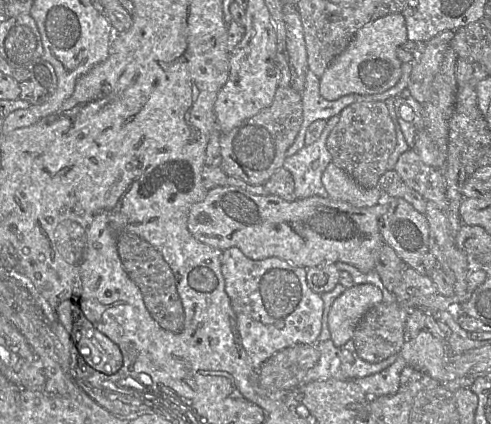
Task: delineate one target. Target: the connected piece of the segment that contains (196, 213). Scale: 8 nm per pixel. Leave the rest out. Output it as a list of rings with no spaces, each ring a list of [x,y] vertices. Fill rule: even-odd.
[[[223,186],[208,190],[205,198],[191,207],[187,227],[198,241],[221,251],[239,248],[252,260],[275,257],[305,269],[343,262],[368,273],[374,270],[385,244],[379,221],[387,210],[386,198],[374,206],[357,207],[327,196],[286,201]]]

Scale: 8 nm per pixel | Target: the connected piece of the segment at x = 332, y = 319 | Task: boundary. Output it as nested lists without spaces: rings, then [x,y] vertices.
[[[355,284],[333,302],[327,318],[331,340],[336,347],[353,340],[354,331],[362,317],[382,303],[382,292],[373,284]]]

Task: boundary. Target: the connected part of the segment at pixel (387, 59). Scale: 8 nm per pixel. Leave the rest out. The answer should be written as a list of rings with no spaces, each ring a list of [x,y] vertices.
[[[389,13],[359,29],[346,49],[335,58],[320,78],[320,95],[327,101],[348,94],[379,94],[395,86],[402,75],[397,50],[407,39],[405,18]]]

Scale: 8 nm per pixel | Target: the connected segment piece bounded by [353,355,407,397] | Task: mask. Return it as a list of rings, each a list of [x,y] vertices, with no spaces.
[[[398,355],[397,360],[385,370],[353,381],[368,397],[394,395],[399,389],[400,374],[406,366],[405,360]]]

